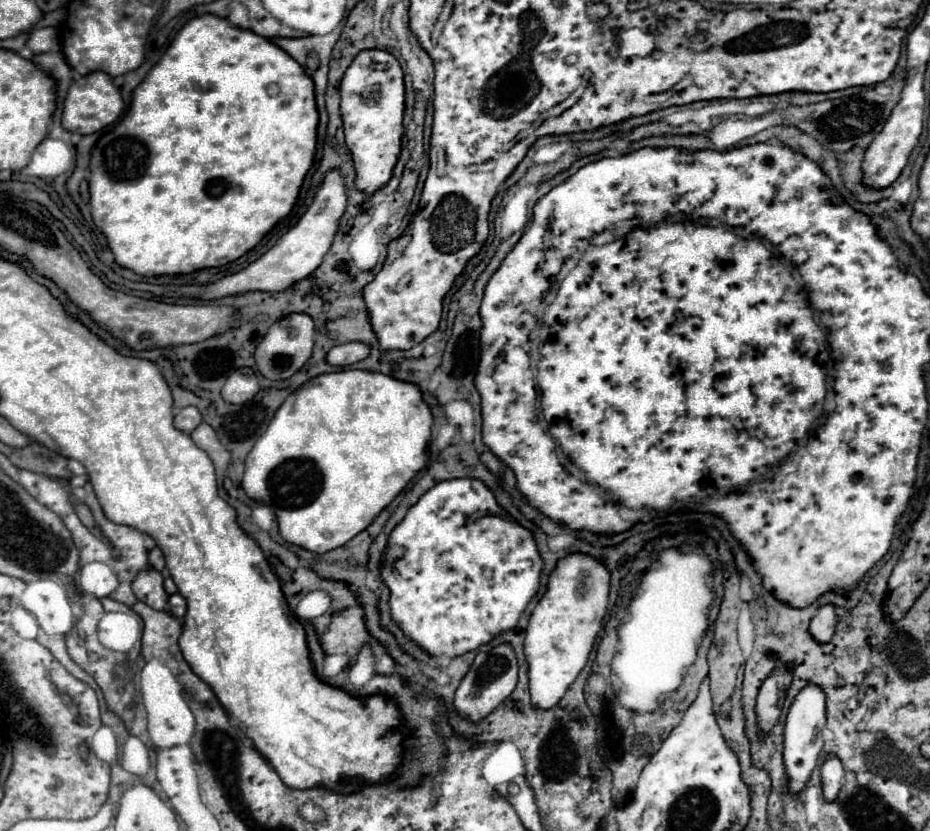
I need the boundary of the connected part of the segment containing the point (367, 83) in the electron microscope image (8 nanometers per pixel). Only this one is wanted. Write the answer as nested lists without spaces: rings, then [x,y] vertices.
[[[361,51],[341,81],[341,115],[345,125],[345,141],[355,165],[355,187],[373,194],[389,183],[401,155],[403,115],[405,111],[404,73],[389,51]]]

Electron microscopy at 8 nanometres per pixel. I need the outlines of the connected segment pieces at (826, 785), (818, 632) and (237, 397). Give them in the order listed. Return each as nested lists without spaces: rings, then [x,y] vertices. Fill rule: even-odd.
[[[829,753],[821,765],[821,783],[827,801],[835,801],[841,789],[841,779],[843,779],[843,765],[839,757],[833,757],[833,753]]]
[[[827,603],[817,609],[817,615],[811,621],[811,633],[817,641],[827,643],[835,633],[835,625],[837,625],[837,609],[835,605]]]
[[[241,367],[227,377],[227,383],[223,385],[221,395],[227,403],[237,405],[237,403],[251,401],[257,395],[257,391],[259,391],[259,383],[255,373],[249,367]]]

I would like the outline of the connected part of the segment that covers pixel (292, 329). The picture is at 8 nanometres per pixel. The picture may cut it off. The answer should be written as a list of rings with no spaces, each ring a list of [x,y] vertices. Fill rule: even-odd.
[[[291,313],[283,319],[275,321],[255,349],[255,363],[257,363],[259,373],[267,379],[289,379],[289,377],[293,377],[311,357],[313,343],[315,343],[315,325],[313,325],[313,319],[309,315]]]

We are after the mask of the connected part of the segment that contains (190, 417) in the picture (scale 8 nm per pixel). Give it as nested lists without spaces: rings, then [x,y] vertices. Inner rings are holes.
[[[185,407],[185,409],[177,411],[173,423],[175,423],[177,429],[181,429],[185,433],[191,433],[193,429],[197,429],[197,425],[203,423],[203,417],[201,417],[197,407]]]

